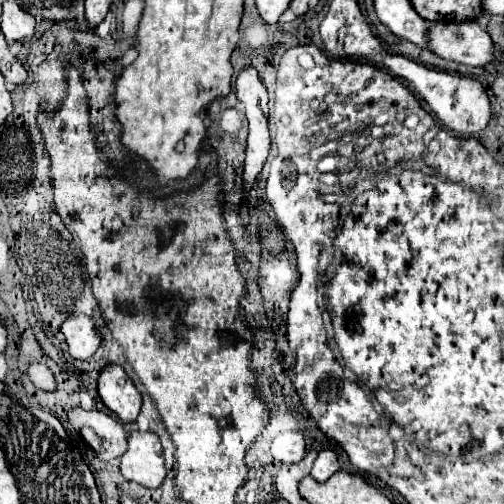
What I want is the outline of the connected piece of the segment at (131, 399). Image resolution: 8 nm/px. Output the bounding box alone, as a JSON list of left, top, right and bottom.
[98,365,142,421]

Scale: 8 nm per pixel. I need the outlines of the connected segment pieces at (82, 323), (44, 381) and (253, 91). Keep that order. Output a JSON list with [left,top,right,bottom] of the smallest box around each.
[[62,315,100,359],[28,363,56,391],[236,67,270,189]]

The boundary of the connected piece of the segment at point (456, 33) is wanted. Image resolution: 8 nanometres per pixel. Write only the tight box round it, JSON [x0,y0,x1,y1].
[426,19,494,67]

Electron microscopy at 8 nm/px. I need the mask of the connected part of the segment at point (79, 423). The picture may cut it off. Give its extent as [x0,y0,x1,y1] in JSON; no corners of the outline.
[68,407,126,461]

